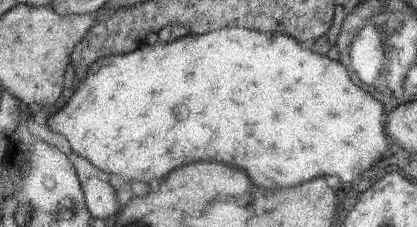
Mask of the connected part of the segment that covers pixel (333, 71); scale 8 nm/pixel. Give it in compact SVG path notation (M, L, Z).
M232 27L207 32L200 36L186 35L166 44L158 42L152 46L142 45L142 48L134 49L134 52L107 56L98 60L89 68L87 76L82 80L82 85L79 88L78 92L73 91L74 98L68 100L70 104L64 110L60 109L53 116L50 115L46 125L52 133L65 136L69 148L78 156L88 160L94 168L100 171L100 175L103 177L116 178L116 176L120 176L124 180L140 180L140 182L148 182L152 178L158 180L164 174L168 174L170 168L186 164L186 156L188 156L188 162L206 160L206 162L220 162L220 164L240 168L246 172L246 176L250 178L250 182L254 186L260 186L266 190L296 186L296 184L302 184L302 182L318 178L318 176L328 176L328 168L330 168L330 174L336 174L342 182L350 182L350 180L358 178L358 174L362 174L369 167L378 164L378 158L388 150L388 142L390 142L384 134L383 120L386 114L382 110L382 104L366 94L362 88L358 88L350 82L350 76L342 63L330 60L326 56L318 56L318 54L302 48L294 38L284 36L284 34L262 34L262 32L252 32L252 30L245 28Z

